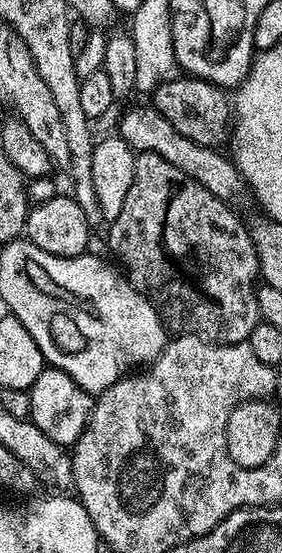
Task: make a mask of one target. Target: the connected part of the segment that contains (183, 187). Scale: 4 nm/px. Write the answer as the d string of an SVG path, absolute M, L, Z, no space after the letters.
M148 151L136 154L135 168L133 169L133 186L130 187L128 195L125 197L125 206L121 208L121 213L116 219L110 220L111 232L107 235L107 243L111 246L113 254L119 258L118 266L125 272L127 280L141 292L142 295L150 299L151 304L163 316L164 323L172 332L184 335L201 335L205 339L210 339L212 343L246 343L253 333L253 329L261 322L259 314L259 292L256 287L259 274L259 258L257 249L251 241L251 228L246 222L239 220L239 215L234 211L234 206L219 200L205 185L199 184L193 177L186 176L177 165L169 165L165 157L154 155Z

